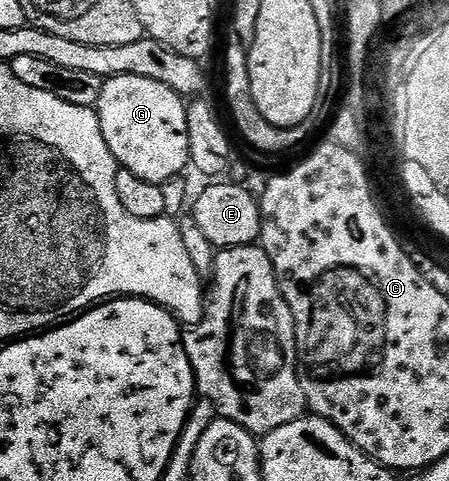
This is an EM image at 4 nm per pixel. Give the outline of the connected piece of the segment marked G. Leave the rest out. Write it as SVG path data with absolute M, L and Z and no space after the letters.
M118 75L107 78L102 87L102 95L94 108L100 120L102 135L106 139L106 147L110 147L119 168L134 171L138 179L146 179L146 183L155 185L163 185L165 181L175 181L183 174L180 172L184 168L186 170L189 168L190 139L186 127L188 105L185 98L170 87L166 87L166 83L158 83L142 75Z

